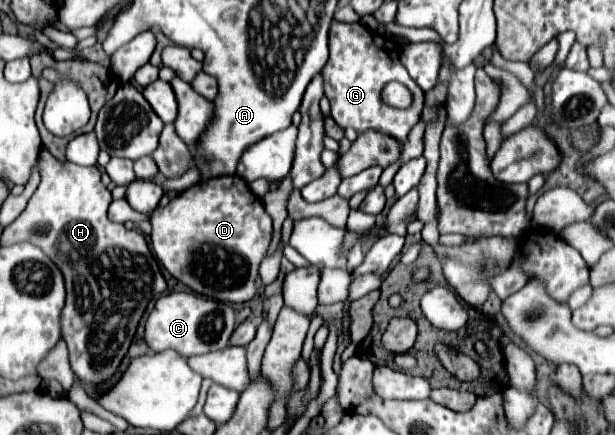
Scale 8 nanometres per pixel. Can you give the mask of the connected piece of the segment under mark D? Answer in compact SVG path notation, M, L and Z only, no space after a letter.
M228 175L200 181L184 193L180 193L166 207L152 211L150 223L154 253L174 279L182 281L200 295L224 303L244 303L256 295L258 265L264 259L272 239L272 219L266 213L262 201L258 201L258 197L252 195L244 179L240 179L238 175Z

